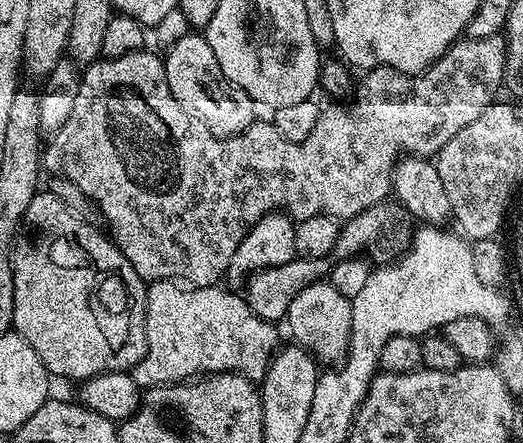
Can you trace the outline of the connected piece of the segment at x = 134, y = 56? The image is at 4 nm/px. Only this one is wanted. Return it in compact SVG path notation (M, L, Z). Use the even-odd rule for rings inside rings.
M500 34L486 36L485 38L461 37L442 55L433 66L421 70L419 74L402 74L391 66L374 66L367 71L364 83L357 85L354 90L356 102L349 106L344 104L325 105L318 116L318 124L314 124L314 132L301 142L291 142L278 132L271 121L257 120L250 128L246 128L241 134L235 134L229 138L219 138L198 120L170 92L170 84L166 84L166 72L164 71L164 59L158 53L151 54L151 49L135 50L126 56L117 58L104 58L87 63L80 74L80 87L78 96L75 97L74 108L71 109L69 119L62 128L58 128L56 134L47 139L42 150L42 166L49 175L69 178L78 185L90 201L99 211L99 217L108 221L107 229L116 247L130 260L134 272L144 279L145 283L163 282L165 280L179 280L189 286L214 286L227 275L230 268L230 260L234 260L234 252L238 252L238 244L252 229L252 225L258 220L273 212L283 212L293 220L309 218L310 216L330 216L347 220L366 212L371 206L378 206L393 193L393 170L401 155L415 155L418 158L431 159L439 155L440 150L449 140L466 124L478 120L486 108L497 101L499 90L504 86L504 69L506 68L506 41Z

